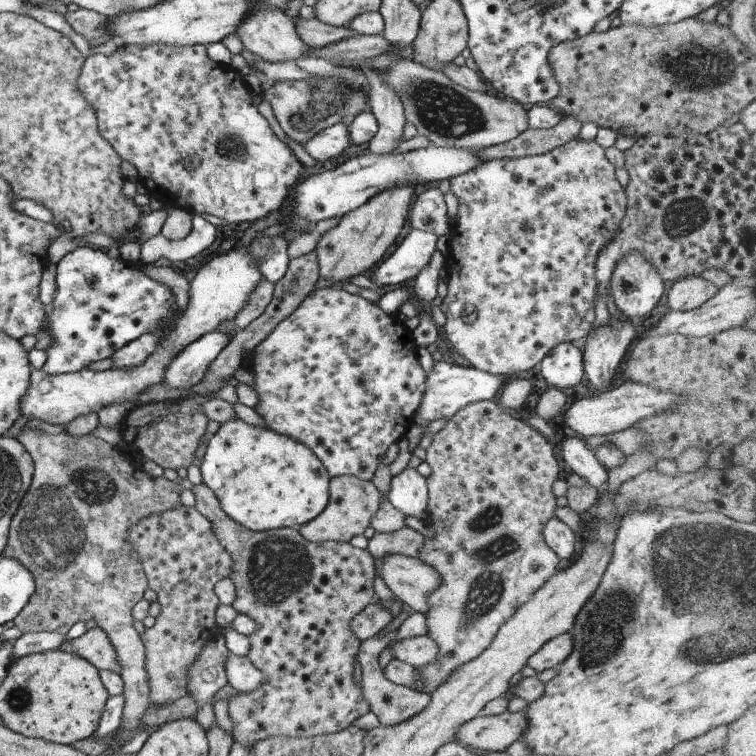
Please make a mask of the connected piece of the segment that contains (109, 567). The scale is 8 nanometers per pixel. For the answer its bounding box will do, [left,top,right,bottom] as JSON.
[2,428,183,753]

